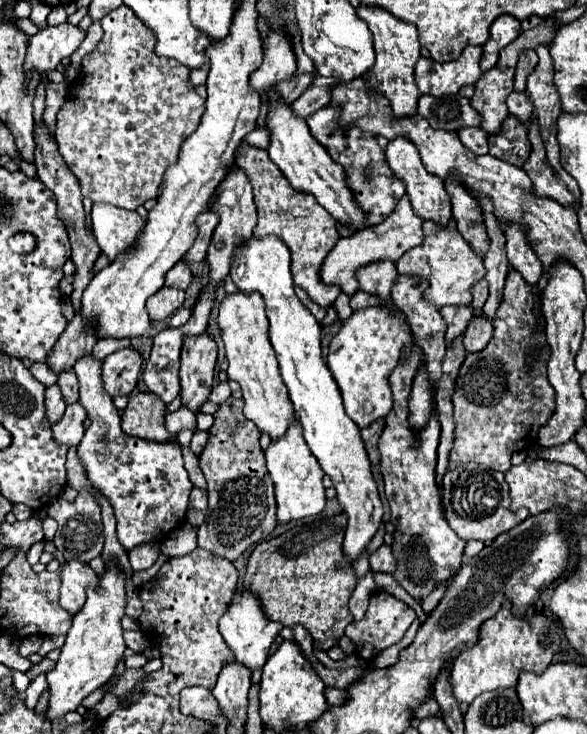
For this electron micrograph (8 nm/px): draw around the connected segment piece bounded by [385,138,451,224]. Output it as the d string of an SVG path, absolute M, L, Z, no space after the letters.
M395 138L395 140L389 140L389 144L385 148L385 156L387 156L387 162L389 162L393 174L405 182L413 210L425 220L435 220L439 224L447 224L451 218L451 198L445 192L443 180L435 178L435 174L427 172L425 166L421 164L417 146L411 144L409 138Z

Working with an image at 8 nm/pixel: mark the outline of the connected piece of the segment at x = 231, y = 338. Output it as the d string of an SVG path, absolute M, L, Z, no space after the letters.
M255 292L227 294L219 304L219 328L227 350L227 362L229 362L227 378L239 382L241 386L243 400L245 400L243 412L247 414L249 420L257 424L259 430L267 432L273 440L277 440L279 436L285 434L285 430L295 420L295 412L287 388L279 374L275 350L269 342L269 334L267 334L269 320L265 316L265 304L261 294Z

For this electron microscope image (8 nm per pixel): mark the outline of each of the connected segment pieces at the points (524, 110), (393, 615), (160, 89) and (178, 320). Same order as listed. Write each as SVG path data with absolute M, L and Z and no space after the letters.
M513 90L507 98L507 108L509 108L509 114L517 116L521 122L527 122L531 116L531 100L527 98L527 92Z
M375 592L375 594L371 596L371 600L369 600L369 608L367 608L363 620L351 622L351 624L347 626L347 630L345 630L345 636L355 644L355 654L357 654L359 658L363 658L363 660L373 660L381 650L397 644L397 642L405 636L407 628L411 626L411 622L413 622L415 618L417 618L415 610L413 610L411 606L407 606L405 602L397 600L395 596L391 596L391 594L387 594L387 592Z
M119 6L115 10L111 10L111 14L107 14L103 18L103 38L101 42L97 44L97 48L93 52L89 52L87 56L83 56L83 68L81 68L81 74L77 80L73 80L69 84L69 94L67 94L67 100L65 104L61 106L61 110L57 112L57 128L55 128L55 142L59 146L59 152L61 156L65 158L67 166L75 172L79 184L81 184L81 194L85 198L91 198L93 202L107 202L107 204L113 204L117 208L125 208L125 210L137 210L145 200L149 198L157 198L159 196L159 184L163 180L163 174L167 170L167 166L175 164L177 160L177 154L179 154L179 148L183 144L183 140L187 136L191 136L191 132L195 132L195 128L199 126L201 122L201 114L205 110L205 100L201 96L197 96L195 88L191 86L189 82L189 70L187 66L179 66L179 62L175 62L173 58L159 58L155 54L155 34L151 32L149 26L143 24L141 18L135 16L133 10L127 10L127 6Z
M181 308L179 312L175 312L175 314L171 316L169 328L179 328L179 326L183 326L189 318L191 318L191 310L189 310L189 308Z

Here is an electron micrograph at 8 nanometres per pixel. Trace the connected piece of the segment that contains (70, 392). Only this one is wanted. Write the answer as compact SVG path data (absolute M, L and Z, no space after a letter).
M65 370L63 374L59 374L57 384L59 384L67 404L73 404L73 402L79 400L79 394L77 394L77 376L75 376L73 370Z

